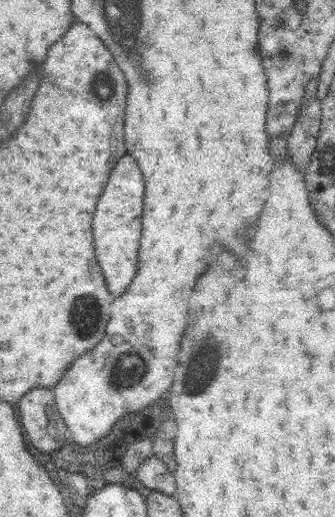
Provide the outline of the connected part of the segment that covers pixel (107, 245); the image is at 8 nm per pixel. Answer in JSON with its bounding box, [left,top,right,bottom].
[93,155,145,297]

